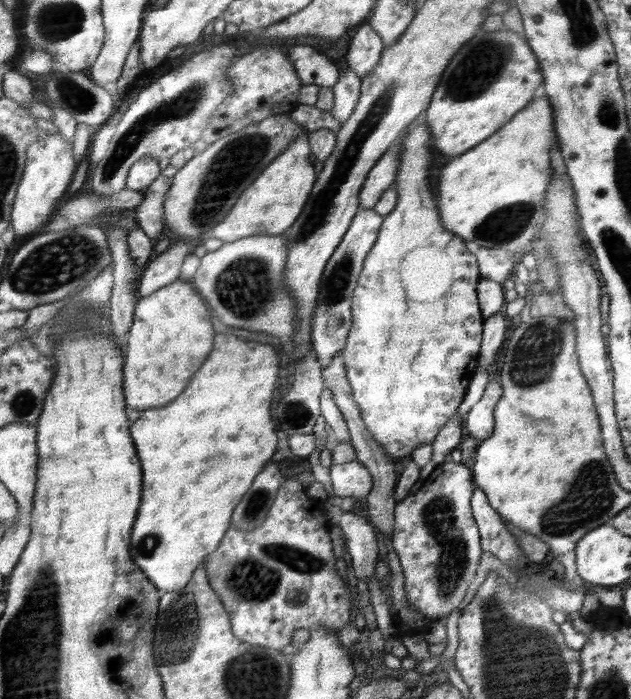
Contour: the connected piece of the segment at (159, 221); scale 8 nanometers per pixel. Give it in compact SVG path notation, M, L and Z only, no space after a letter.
M158 175L144 192L144 200L142 204L135 209L137 225L146 233L149 240L156 242L161 236L163 230L164 209L163 202L165 194L168 192L170 185L173 183L172 177Z

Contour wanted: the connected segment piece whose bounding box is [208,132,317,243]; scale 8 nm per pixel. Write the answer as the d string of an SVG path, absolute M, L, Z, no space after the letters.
M309 132L300 134L294 143L282 152L282 155L278 155L234 203L230 214L208 232L208 236L219 239L223 243L230 243L246 237L272 236L288 231L300 218L312 194L312 184L317 182L316 172L308 162L310 156L308 137L310 137Z

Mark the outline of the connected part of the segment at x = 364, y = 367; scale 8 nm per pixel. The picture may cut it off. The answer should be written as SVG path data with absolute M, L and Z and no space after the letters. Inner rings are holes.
M420 124L410 132L403 132L400 166L393 183L398 200L392 212L384 217L384 226L381 227L377 243L366 256L364 270L357 280L357 288L352 299L353 326L342 350L352 398L360 408L366 430L372 436L372 440L376 440L384 448L384 452L394 463L398 460L410 460L400 456L410 456L418 446L432 444L444 424L452 418L476 372L484 338L485 320L480 316L480 306L476 300L479 266L476 264L477 256L466 252L464 240L460 236L450 234L442 224L441 213L438 212L438 204L434 204L436 198L432 196L428 182L428 176L432 176L428 174L432 160L428 148L430 134L426 124ZM416 246L444 248L444 254L448 254L450 258L450 286L442 298L430 304L418 304L410 298L404 298L406 294L398 276L398 266L402 258Z

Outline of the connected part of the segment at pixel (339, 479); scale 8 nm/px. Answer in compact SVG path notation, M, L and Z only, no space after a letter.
M356 460L330 467L330 484L341 497L364 500L373 490L373 476L369 469Z

